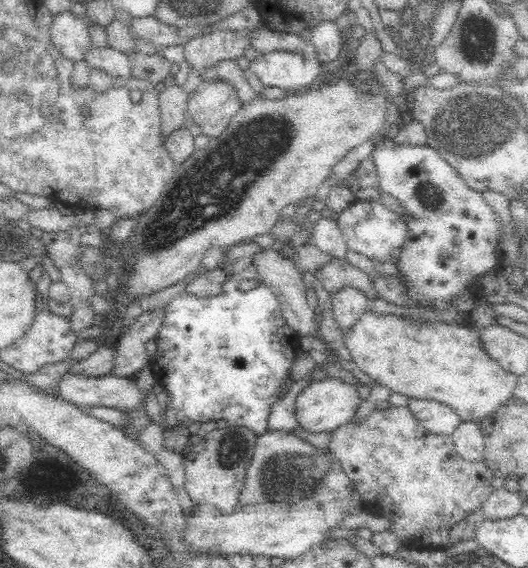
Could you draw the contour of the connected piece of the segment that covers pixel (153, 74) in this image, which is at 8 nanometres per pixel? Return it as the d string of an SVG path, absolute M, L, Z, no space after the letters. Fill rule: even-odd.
M161 48L152 55L143 54L139 49L130 50L127 54L131 65L130 79L143 79L156 85L164 82L171 70L171 64L162 55Z

